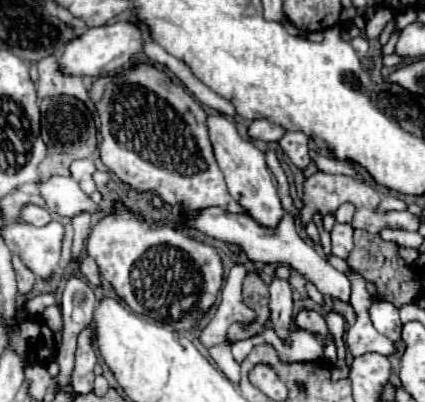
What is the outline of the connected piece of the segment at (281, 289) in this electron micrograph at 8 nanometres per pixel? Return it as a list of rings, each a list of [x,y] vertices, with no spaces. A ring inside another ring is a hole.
[[[278,265],[270,283],[270,319],[272,327],[288,339],[288,331],[294,323],[294,309],[292,309],[292,289],[290,289],[290,267]]]

